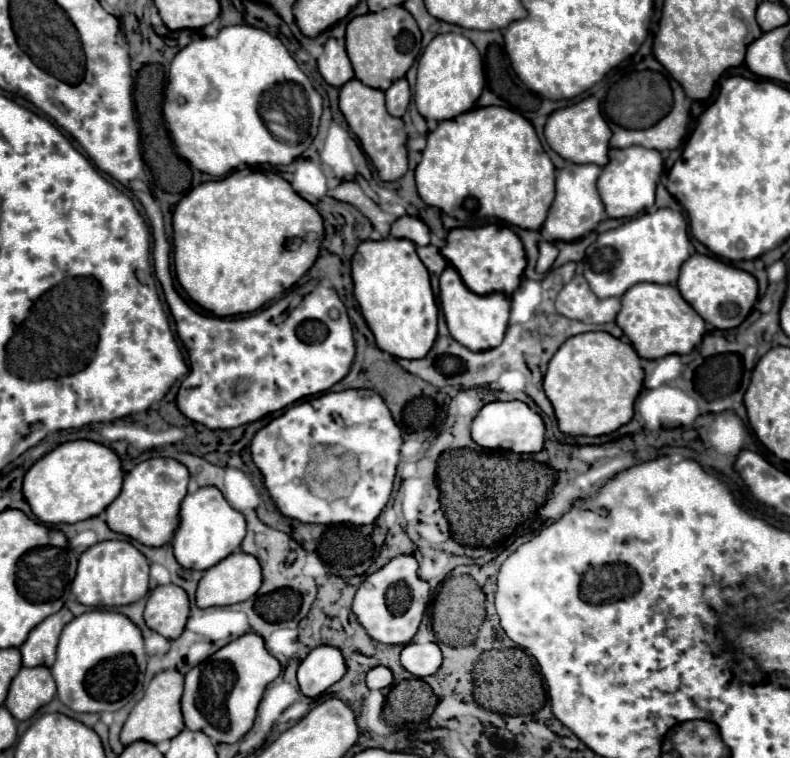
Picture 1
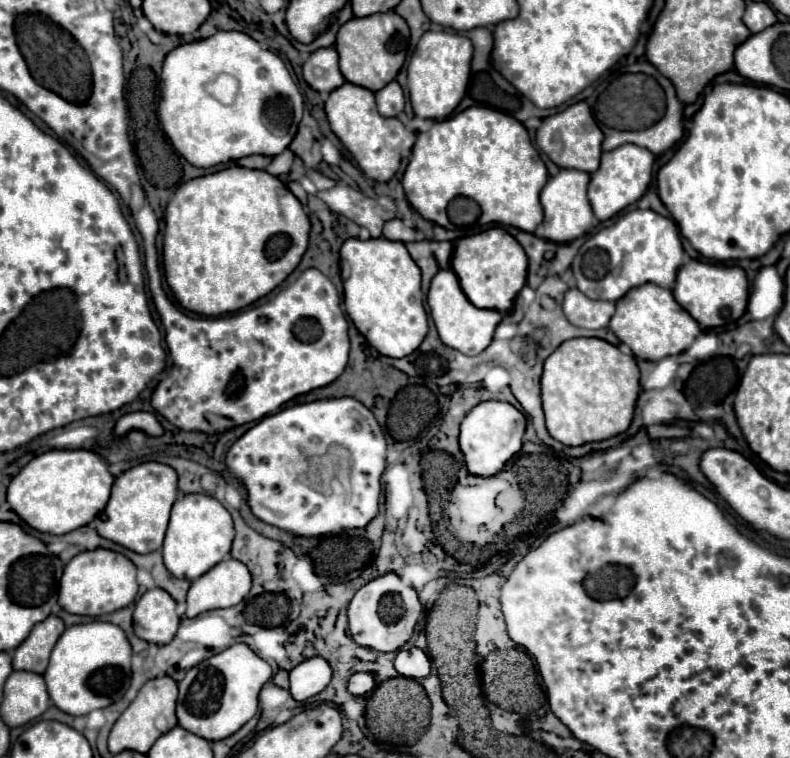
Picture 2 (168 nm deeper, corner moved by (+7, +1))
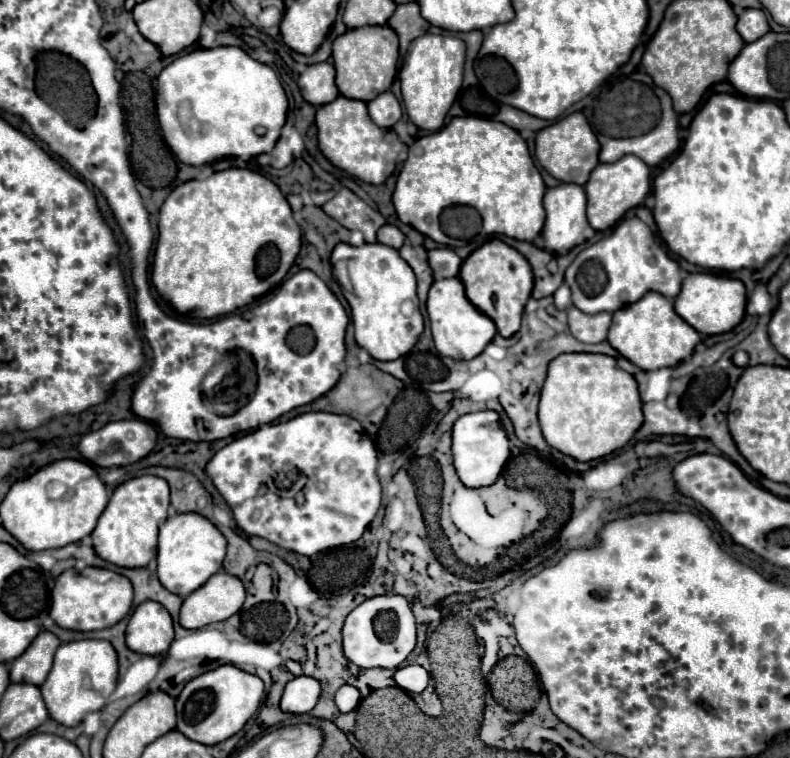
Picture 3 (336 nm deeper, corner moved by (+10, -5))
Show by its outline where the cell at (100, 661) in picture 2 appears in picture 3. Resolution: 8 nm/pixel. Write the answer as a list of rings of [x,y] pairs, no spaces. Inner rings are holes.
[[[81,639],[63,643],[53,661],[53,669],[41,685],[43,699],[47,703],[49,715],[67,727],[75,727],[83,721],[85,713],[99,711],[107,705],[109,697],[117,687],[119,661],[115,647],[105,639]]]

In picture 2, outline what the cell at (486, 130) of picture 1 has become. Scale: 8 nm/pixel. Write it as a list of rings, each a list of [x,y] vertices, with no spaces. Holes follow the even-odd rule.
[[[477,104],[444,121],[434,123],[424,133],[418,133],[418,139],[412,147],[412,159],[404,171],[402,185],[404,185],[408,203],[424,219],[444,229],[452,229],[446,215],[446,205],[454,197],[464,195],[464,197],[472,197],[480,205],[482,225],[498,223],[498,225],[510,225],[510,227],[532,233],[544,221],[544,211],[540,205],[540,191],[546,185],[546,181],[548,181],[546,165],[542,163],[538,151],[532,147],[526,127],[514,117],[510,117],[510,113]]]

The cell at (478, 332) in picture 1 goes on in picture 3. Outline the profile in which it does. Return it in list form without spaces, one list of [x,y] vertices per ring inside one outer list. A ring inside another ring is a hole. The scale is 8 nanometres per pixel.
[[[459,277],[437,279],[431,285],[429,297],[427,297],[427,313],[429,313],[429,321],[431,321],[435,347],[439,349],[439,353],[443,353],[445,357],[451,357],[451,359],[477,357],[485,349],[485,345],[497,335],[495,323],[487,315],[477,311],[465,297],[465,287]]]

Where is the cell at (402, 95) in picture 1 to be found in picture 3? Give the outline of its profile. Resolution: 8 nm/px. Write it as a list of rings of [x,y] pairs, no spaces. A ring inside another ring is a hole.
[[[391,91],[381,93],[379,97],[375,97],[373,101],[367,103],[367,107],[369,107],[371,119],[373,119],[379,127],[385,127],[385,129],[393,127],[393,125],[401,119],[401,115],[403,115],[401,105],[399,105],[399,101],[395,99],[395,95],[393,95]]]

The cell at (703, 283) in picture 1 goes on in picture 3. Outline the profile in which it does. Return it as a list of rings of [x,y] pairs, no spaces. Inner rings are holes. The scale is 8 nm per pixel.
[[[689,273],[683,279],[679,297],[675,297],[675,311],[699,333],[717,335],[731,331],[735,325],[741,323],[745,315],[745,303],[747,291],[739,279],[713,273]]]

